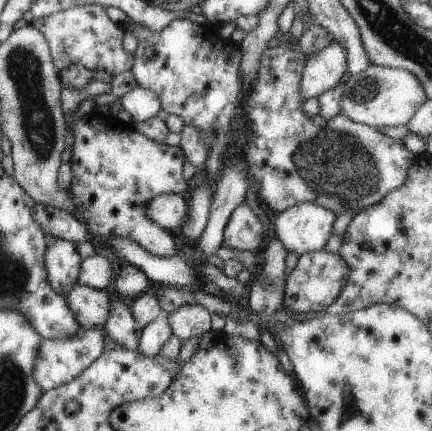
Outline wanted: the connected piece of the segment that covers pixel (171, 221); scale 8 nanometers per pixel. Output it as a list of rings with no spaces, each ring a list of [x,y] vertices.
[[[161,193],[155,195],[149,205],[143,207],[143,211],[153,223],[171,233],[177,233],[187,215],[187,202],[181,194]]]

